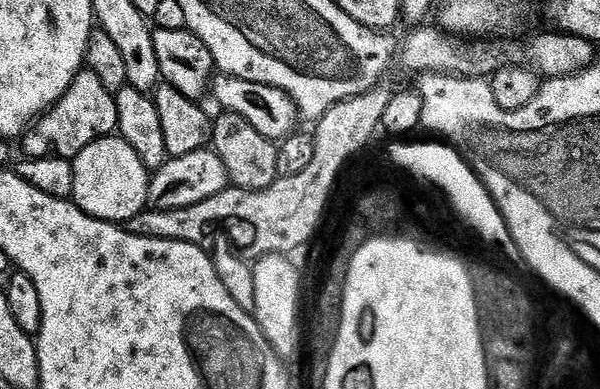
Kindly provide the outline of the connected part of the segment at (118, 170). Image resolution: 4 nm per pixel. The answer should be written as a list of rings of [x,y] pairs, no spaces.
[[[129,146],[122,148],[110,148],[94,164],[90,176],[88,172],[88,183],[84,193],[84,211],[90,216],[95,216],[98,220],[109,220],[112,224],[119,226],[129,225],[129,220],[134,220],[150,204],[150,176],[151,169],[146,167],[144,161],[138,157],[136,150]]]

